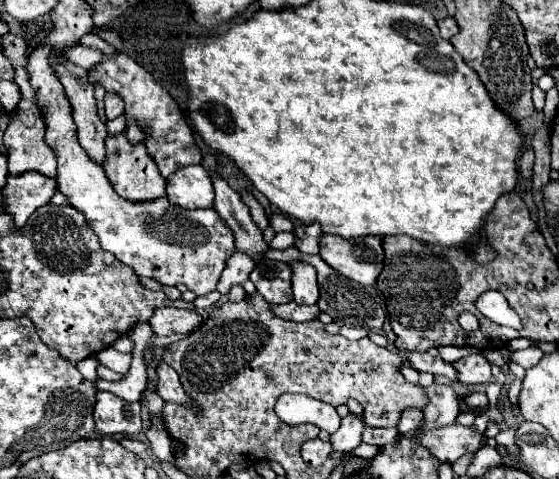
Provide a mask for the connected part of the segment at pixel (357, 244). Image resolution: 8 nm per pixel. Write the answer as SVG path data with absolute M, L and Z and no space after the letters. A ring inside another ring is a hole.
M323 233L319 255L335 271L361 285L377 283L385 259L383 239L369 235L361 239L341 239L339 235Z

